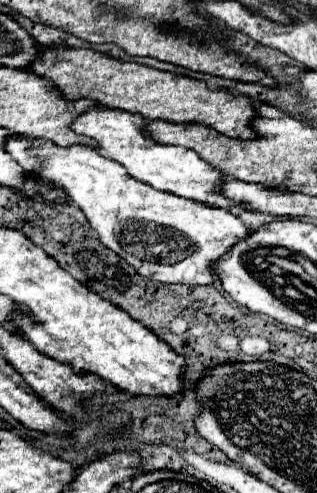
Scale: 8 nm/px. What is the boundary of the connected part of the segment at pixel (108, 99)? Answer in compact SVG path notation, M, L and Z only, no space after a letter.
M76 48L42 50L32 68L38 76L46 76L56 82L56 88L68 100L90 98L100 102L100 106L142 114L148 122L158 118L168 122L200 122L230 138L256 138L252 120L258 116L258 108L250 102L248 96L234 96L226 90L212 90L204 82L188 76L160 72L136 62L120 62L94 50Z

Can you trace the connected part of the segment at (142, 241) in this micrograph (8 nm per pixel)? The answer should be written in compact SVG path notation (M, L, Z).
M22 136L8 138L6 146L8 154L22 168L36 168L36 174L64 188L68 198L84 210L100 242L132 264L140 276L150 280L168 284L214 284L218 274L212 264L250 236L250 230L230 210L160 192L134 180L124 166L102 158L90 146L62 148L52 146L52 142Z

